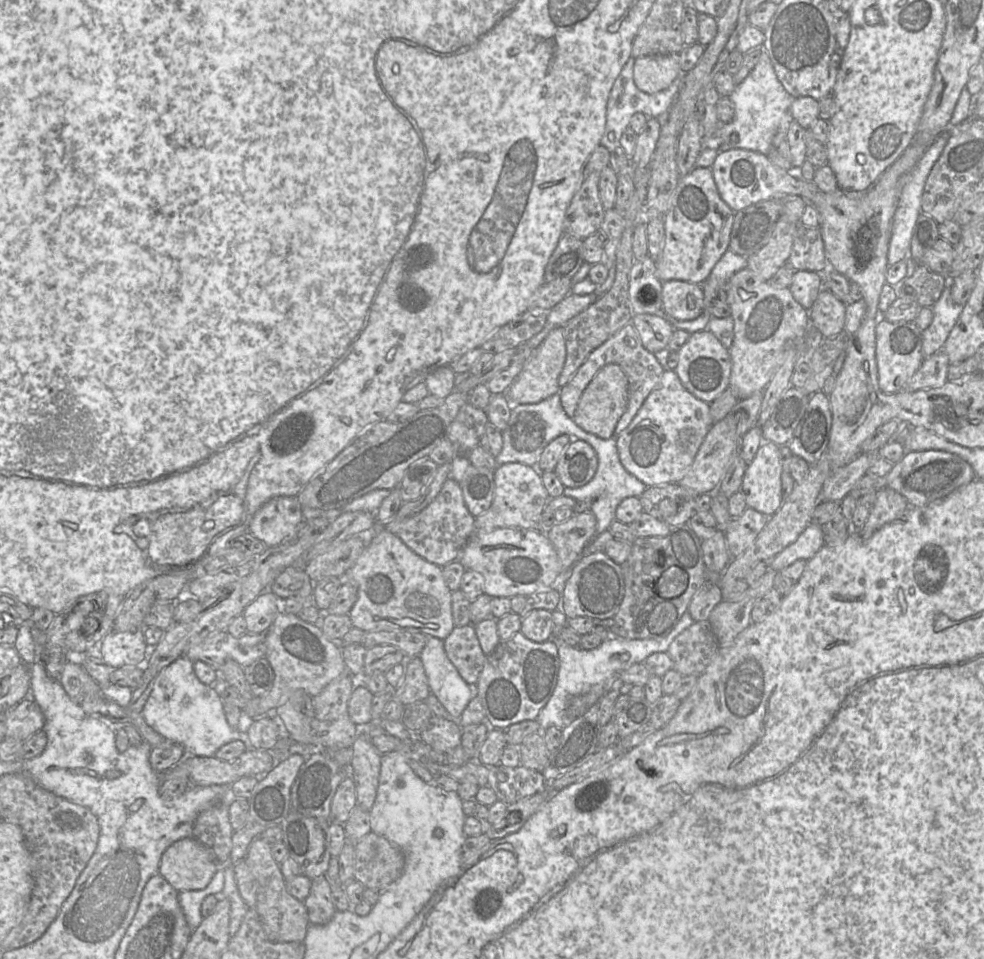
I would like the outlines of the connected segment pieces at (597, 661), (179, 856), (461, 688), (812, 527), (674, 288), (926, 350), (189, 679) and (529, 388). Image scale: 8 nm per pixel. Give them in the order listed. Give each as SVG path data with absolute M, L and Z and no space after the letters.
M687 610L676 627L663 639L624 639L611 636L592 650L571 647L557 639L552 639L557 645L559 672L555 689L536 718L540 725L540 730L550 727L562 730L574 720L568 717L568 705L573 698L587 693L593 686L606 679L613 679L620 671L632 664L643 663L653 653L667 652L672 641L694 622Z
M190 837L174 842L164 851L158 874L177 892L202 890L219 867L211 851Z
M427 636L427 642L419 655L430 692L435 695L447 712L459 718L469 701L477 696L476 685L468 685L449 660L444 641Z
M809 524L797 540L768 562L770 569L780 571L797 560L811 559L824 545L825 536L818 524Z
M664 281L662 301L665 315L675 320L694 320L706 310L701 285L686 281Z
M948 282L940 298L932 306L933 320L931 324L922 330L922 355L924 359L939 350L943 350L943 346L963 307L953 301Z
M181 656L159 673L142 715L151 728L165 740L181 744L186 753L212 757L221 746L240 739L240 734L227 722L219 694L196 676L193 663Z
M563 327L549 332L543 342L525 360L523 367L512 384L505 391L505 397L513 405L538 403L559 392L559 375L566 359L566 343Z

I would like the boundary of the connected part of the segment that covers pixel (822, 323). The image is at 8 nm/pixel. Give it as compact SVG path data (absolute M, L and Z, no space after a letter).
M823 288L809 309L810 326L825 337L844 333L846 304L831 291Z

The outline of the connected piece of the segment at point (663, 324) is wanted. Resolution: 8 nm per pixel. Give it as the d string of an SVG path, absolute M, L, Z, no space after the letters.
M634 314L631 323L651 353L665 349L675 330L665 315Z

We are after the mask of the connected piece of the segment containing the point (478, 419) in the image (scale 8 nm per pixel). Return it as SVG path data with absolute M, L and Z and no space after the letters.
M464 404L447 429L447 438L454 445L458 455L468 456L470 451L480 445L480 439L489 420L485 410Z

